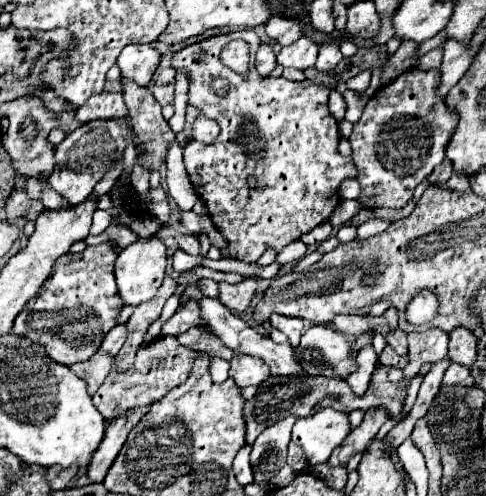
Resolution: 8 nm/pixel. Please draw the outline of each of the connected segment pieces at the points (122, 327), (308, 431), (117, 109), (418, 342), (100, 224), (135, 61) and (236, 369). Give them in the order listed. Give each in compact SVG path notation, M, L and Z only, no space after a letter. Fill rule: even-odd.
M118 324L118 326L114 326L114 328L106 334L106 338L104 338L102 346L100 346L100 352L108 352L108 354L114 354L114 356L116 356L116 354L120 352L120 348L122 348L126 336L128 336L126 324Z
M320 410L312 418L300 418L292 430L292 442L296 442L310 466L328 462L334 448L338 448L350 434L348 414L338 410Z
M100 92L88 98L88 102L76 110L76 120L80 120L82 124L92 120L108 120L124 116L128 116L128 110L120 92Z
M432 328L426 332L408 334L410 360L404 368L404 384L410 386L412 378L420 372L426 362L436 362L446 358L448 354L448 334L440 328Z
M98 210L96 212L96 218L92 222L92 234L102 234L108 228L110 220L112 220L112 216L110 216L108 210Z
M128 44L118 58L122 78L132 78L138 86L148 86L160 64L160 56L150 44Z
M234 352L230 360L230 378L234 378L238 388L260 386L268 376L270 376L270 370L264 360Z

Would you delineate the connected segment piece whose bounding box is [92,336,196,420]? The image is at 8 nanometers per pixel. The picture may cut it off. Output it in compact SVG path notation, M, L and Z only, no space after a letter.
M164 336L160 340L154 340L152 344L138 350L136 364L132 370L118 372L118 370L114 370L116 362L112 364L110 376L100 386L96 396L92 398L94 406L102 412L102 416L106 420L114 420L116 416L124 414L126 410L132 410L132 408L144 406L144 404L152 404L154 400L160 400L166 392L170 392L172 388L176 388L188 380L194 360L196 360L196 352L178 344L178 340L174 336Z

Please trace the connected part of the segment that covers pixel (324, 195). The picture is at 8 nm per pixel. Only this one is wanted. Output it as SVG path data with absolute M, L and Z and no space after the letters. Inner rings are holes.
M240 30L196 42L172 56L172 66L190 76L188 102L194 104L200 110L200 114L216 120L220 126L220 134L212 144L188 142L184 146L184 164L190 182L200 200L204 202L214 226L226 240L226 246L220 250L222 256L236 258L242 262L256 262L268 248L280 252L284 246L298 240L302 234L326 222L338 206L338 202L342 200L338 194L342 180L358 178L354 160L344 158L338 152L340 130L338 122L330 116L328 110L330 88L324 84L314 84L312 80L290 82L286 78L260 76L254 68L254 56L258 46L260 36L254 30ZM234 38L242 38L250 44L248 78L242 78L240 74L236 74L220 62L220 50ZM214 78L226 78L230 82L230 92L226 96L216 96L212 92L210 82ZM248 178L254 178L256 184L250 186Z

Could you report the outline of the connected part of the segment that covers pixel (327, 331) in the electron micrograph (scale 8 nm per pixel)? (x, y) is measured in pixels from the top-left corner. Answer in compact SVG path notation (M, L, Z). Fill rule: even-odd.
M332 326L308 328L300 342L300 350L296 352L296 358L298 360L306 358L306 352L310 352L312 356L314 356L314 352L320 354L320 356L314 356L314 362L302 362L304 370L310 376L346 380L348 374L352 374L356 370L352 344L346 340L344 334L340 334Z

